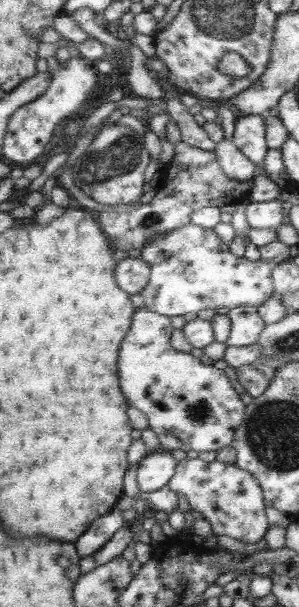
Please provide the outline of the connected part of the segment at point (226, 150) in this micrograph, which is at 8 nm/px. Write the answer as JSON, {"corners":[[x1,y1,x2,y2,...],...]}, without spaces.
{"corners":[[223,139,218,144,216,153,220,155,224,171,234,180,240,180,240,182,254,182,256,180,258,165,244,154,234,141]]}

